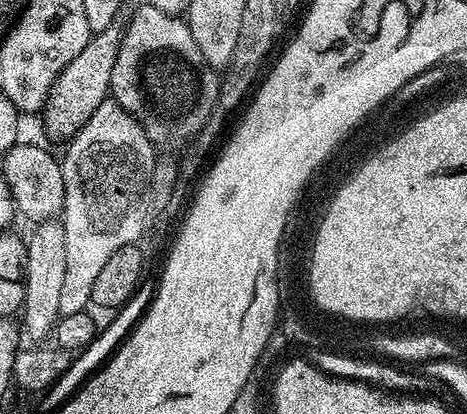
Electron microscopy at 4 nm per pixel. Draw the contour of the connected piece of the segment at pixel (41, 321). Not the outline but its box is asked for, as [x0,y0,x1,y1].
[21,219,66,343]

